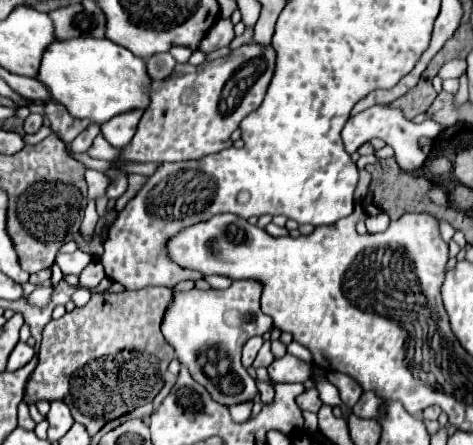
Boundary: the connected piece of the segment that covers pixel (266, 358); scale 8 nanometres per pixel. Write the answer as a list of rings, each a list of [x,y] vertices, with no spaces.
[[[264,342],[264,346],[260,348],[260,352],[258,352],[256,360],[254,360],[254,368],[260,368],[260,366],[268,368],[272,362],[274,362],[274,356],[270,352],[270,342]]]

